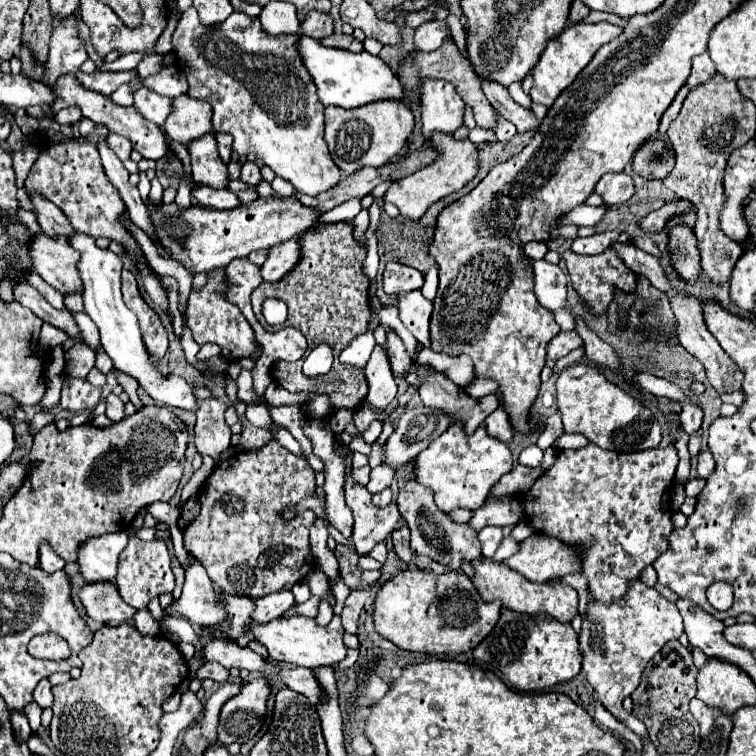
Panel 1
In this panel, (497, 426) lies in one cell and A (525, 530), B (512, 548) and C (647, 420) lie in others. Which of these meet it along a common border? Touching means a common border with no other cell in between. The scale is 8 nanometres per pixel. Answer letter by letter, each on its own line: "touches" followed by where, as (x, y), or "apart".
A: apart
B: apart
C: apart

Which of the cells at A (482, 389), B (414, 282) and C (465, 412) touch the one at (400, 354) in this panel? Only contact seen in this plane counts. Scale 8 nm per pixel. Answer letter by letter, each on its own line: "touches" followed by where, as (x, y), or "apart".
A: apart
B: apart
C: touches (411, 365)

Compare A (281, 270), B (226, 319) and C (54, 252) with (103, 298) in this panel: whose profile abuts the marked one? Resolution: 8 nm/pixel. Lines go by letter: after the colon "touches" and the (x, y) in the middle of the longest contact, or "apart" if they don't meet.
A: apart
B: apart
C: touches (77, 263)

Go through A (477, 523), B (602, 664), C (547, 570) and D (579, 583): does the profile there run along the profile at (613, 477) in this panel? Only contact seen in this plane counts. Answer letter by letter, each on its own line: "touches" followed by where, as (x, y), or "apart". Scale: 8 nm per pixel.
A: touches (523, 510)
B: touches (616, 598)
C: touches (555, 537)
D: touches (587, 583)

